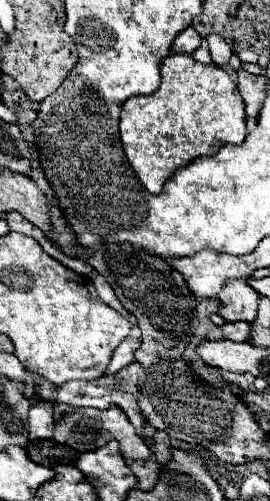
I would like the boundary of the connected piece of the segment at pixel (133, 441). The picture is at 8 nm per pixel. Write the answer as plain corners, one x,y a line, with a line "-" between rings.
56,404
54,408
54,422
56,422
56,430
54,430
54,440
58,444
66,444
78,452
88,452
88,450
96,450
104,444
108,444
110,440
118,440
122,456
126,462
132,460
148,460
148,456
152,456
150,446
136,434
132,422
128,420
126,412
120,406
112,406
106,410
98,410
98,408
84,408
84,406
68,406
68,404

